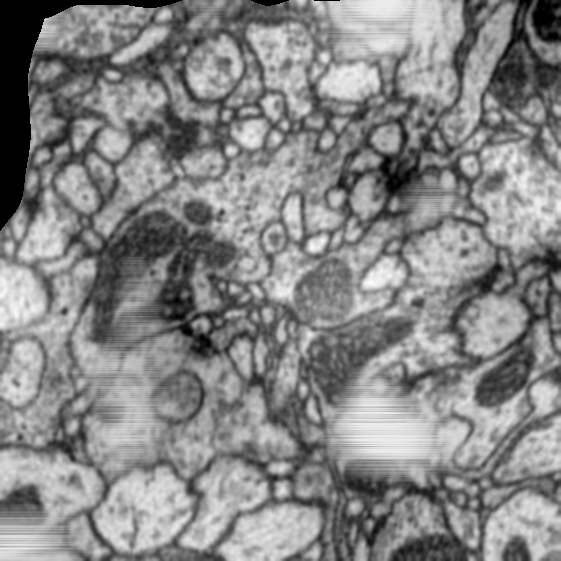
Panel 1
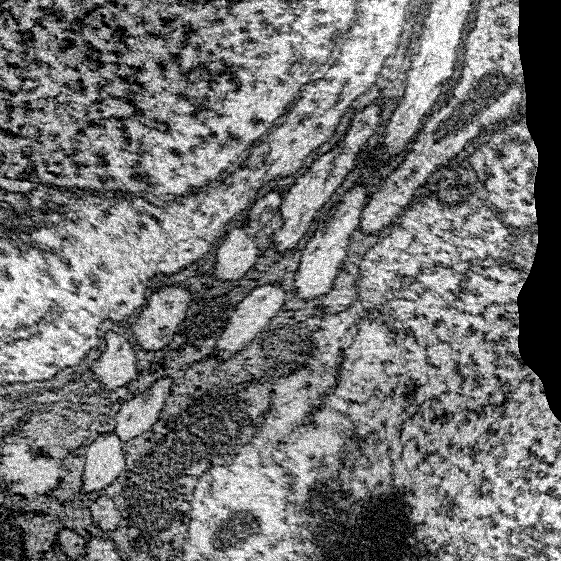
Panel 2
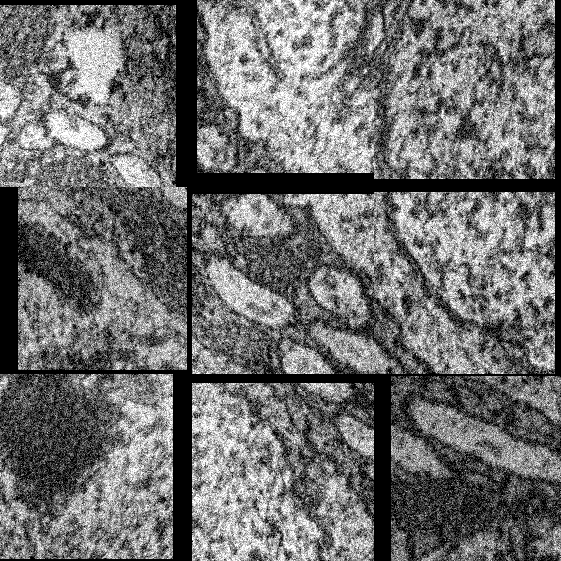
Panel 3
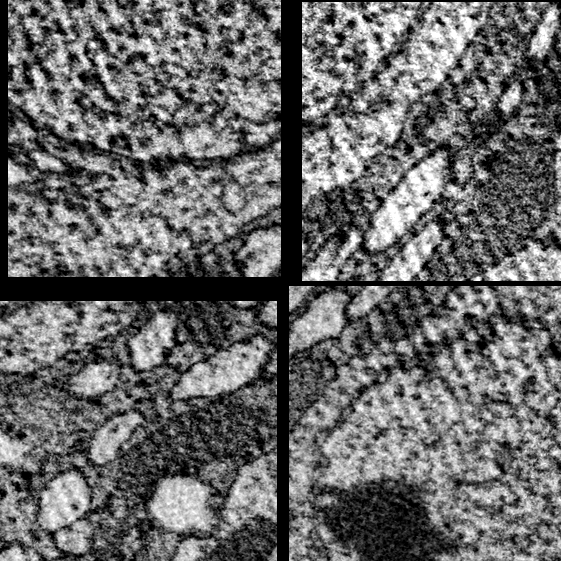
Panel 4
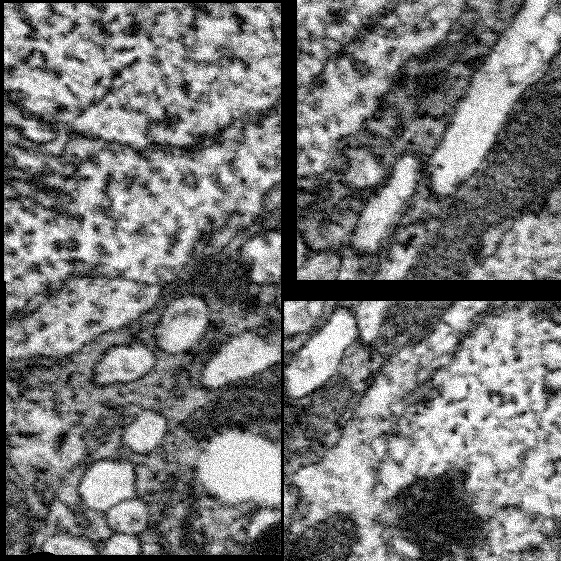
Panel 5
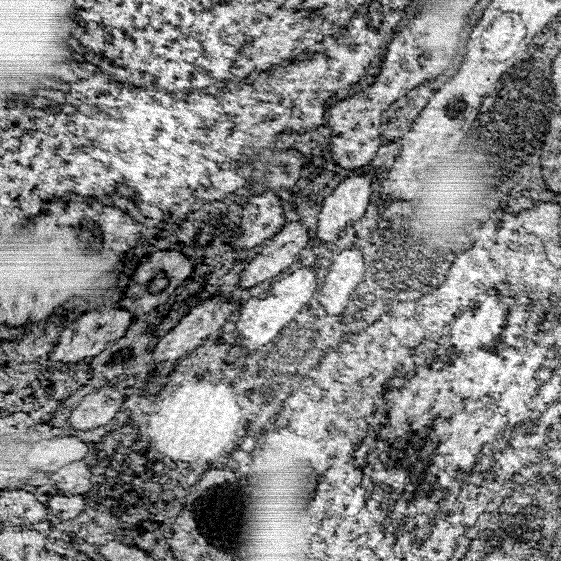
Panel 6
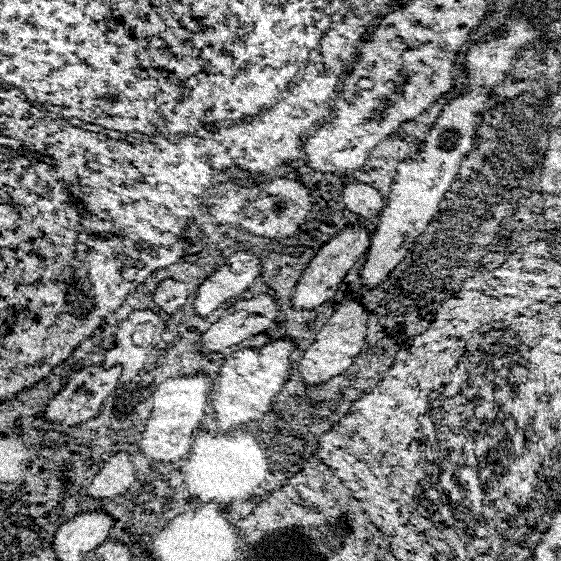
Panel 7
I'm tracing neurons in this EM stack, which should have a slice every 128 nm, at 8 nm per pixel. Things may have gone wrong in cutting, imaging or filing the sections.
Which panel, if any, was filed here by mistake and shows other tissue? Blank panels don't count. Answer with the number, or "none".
1

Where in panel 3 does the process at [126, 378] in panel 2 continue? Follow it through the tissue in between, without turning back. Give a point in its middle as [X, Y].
[211, 153]

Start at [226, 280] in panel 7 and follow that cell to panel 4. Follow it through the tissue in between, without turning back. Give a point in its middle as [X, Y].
[264, 251]

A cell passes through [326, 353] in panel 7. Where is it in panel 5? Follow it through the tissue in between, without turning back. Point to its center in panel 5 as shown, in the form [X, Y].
[407, 244]

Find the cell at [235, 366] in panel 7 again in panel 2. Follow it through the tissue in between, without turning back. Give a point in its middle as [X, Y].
[328, 247]

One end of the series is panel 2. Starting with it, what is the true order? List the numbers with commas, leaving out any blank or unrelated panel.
2, 3, 4, 5, 6, 7

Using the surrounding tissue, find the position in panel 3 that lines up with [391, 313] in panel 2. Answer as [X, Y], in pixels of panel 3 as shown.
[278, 434]

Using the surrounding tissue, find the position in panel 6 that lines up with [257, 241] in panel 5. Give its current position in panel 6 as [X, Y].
[265, 192]

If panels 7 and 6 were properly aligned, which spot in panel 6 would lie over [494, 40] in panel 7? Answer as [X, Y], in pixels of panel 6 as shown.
[505, 18]

